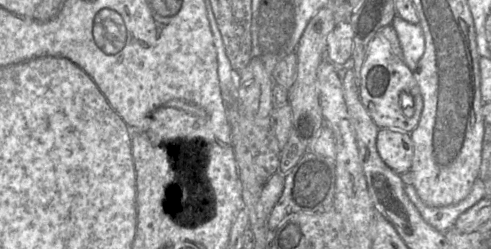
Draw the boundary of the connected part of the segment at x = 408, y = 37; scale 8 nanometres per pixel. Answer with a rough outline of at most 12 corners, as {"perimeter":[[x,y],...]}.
{"perimeter":[[392,22],[403,61],[414,72],[425,51],[419,24]]}

